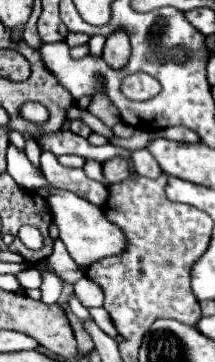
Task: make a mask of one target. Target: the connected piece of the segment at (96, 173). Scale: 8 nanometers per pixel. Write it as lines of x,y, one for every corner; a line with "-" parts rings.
86,160
83,170
89,178
100,181
104,186
108,187
110,183
103,176
101,165
102,163
95,160

